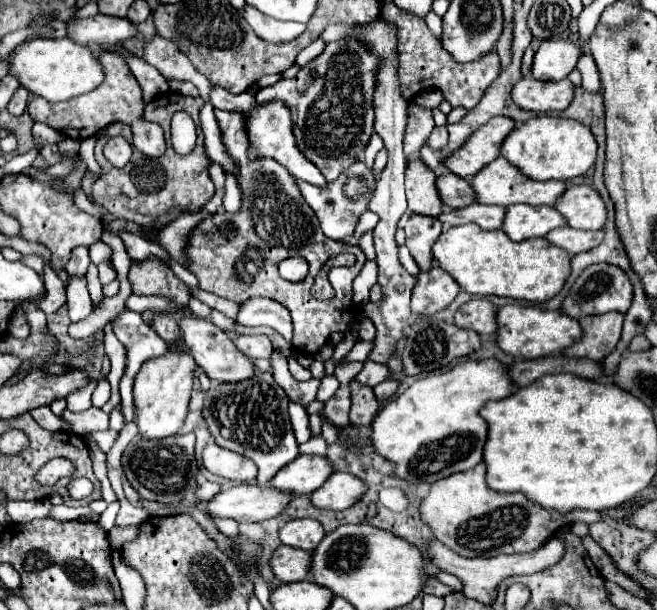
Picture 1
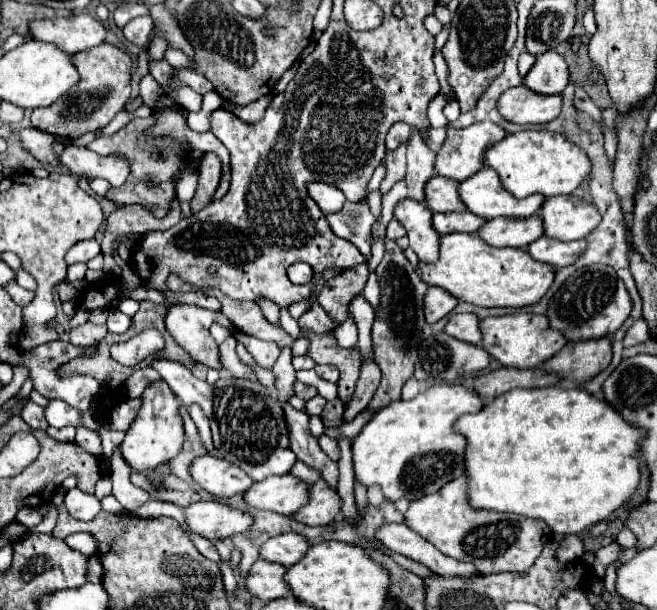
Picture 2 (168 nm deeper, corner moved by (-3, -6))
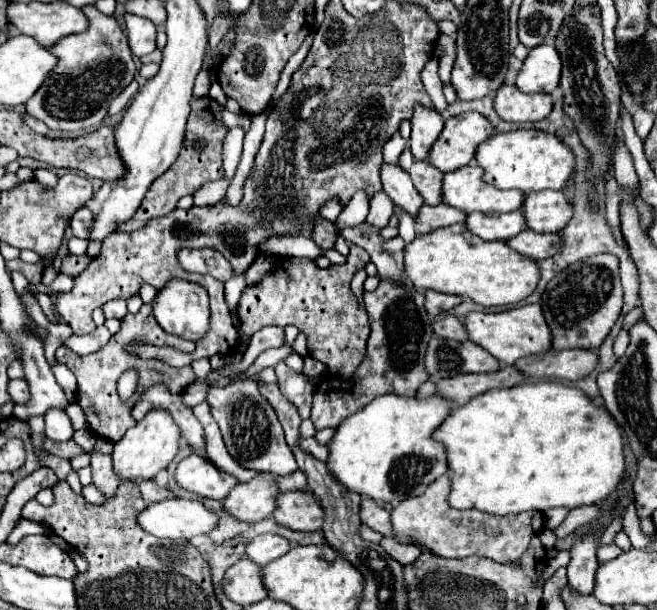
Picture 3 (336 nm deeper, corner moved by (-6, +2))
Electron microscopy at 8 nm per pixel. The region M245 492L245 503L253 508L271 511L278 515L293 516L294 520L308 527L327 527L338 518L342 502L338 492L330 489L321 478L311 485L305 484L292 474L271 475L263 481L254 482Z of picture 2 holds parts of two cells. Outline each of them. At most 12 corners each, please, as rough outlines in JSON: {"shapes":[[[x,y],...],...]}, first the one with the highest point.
{"shapes":[[[271,475],[245,492],[253,508],[292,516],[308,503],[310,485]],[[321,478],[308,503],[292,514],[299,523],[327,527],[340,515],[338,492]]]}

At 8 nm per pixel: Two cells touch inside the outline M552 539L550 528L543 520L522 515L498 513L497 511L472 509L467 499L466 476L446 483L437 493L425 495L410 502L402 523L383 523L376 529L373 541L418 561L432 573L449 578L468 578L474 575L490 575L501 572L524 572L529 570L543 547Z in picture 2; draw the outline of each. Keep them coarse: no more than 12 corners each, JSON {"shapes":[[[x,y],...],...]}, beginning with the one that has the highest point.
{"shapes":[[[466,476],[402,523],[482,575],[529,570],[543,520],[472,509]],[[383,523],[373,541],[449,578],[478,575],[404,523]]]}

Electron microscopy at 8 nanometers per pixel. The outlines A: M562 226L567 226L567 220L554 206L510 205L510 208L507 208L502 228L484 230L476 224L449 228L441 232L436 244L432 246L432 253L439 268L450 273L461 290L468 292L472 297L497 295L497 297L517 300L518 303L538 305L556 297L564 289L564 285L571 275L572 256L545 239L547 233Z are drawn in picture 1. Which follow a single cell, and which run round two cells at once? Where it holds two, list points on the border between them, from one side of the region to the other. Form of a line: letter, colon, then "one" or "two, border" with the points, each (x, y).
A: two, border (502, 228), (502, 231), (512, 240), (520, 241), (535, 237), (544, 238)

